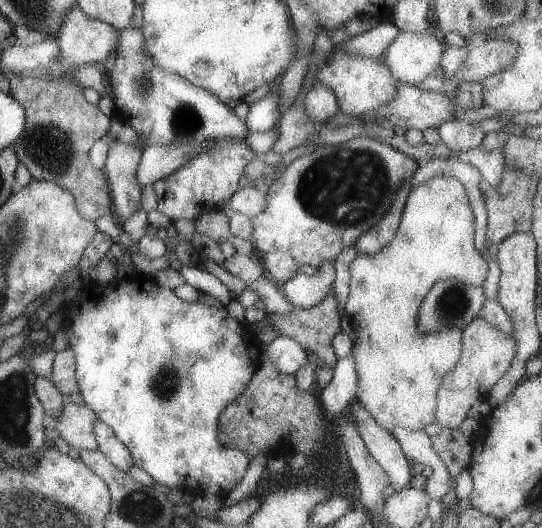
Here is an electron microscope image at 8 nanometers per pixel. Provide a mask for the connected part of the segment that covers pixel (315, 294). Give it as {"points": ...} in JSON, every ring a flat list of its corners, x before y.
{"points":[[334,262,323,263,313,276,296,274,280,288,296,308,317,306,330,292,335,280]]}

